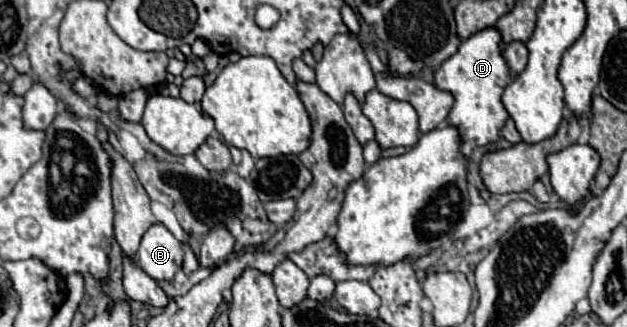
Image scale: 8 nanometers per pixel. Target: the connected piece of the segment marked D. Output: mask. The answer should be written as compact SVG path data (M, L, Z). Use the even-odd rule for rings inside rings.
M483 29L461 41L457 53L445 59L435 71L435 87L451 93L455 99L447 125L457 129L461 141L473 141L477 147L487 147L501 139L501 129L509 119L509 113L501 103L501 95L507 85L509 71L499 47L497 29Z

